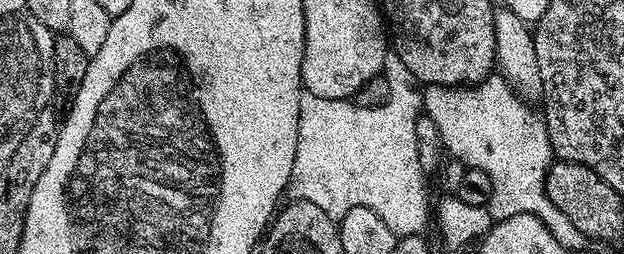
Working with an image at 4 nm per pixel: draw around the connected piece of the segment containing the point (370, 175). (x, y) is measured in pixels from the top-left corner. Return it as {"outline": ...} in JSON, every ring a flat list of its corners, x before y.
{"outline":[[388,56,386,77,391,98,384,105,354,105,356,102,351,99,334,101,304,92,299,108,297,151,289,193,296,201,317,203,325,215,336,219,342,219,351,208,371,208,399,237,414,237,424,232,423,228,431,217,431,201,427,198,428,178,418,159,416,128,421,114,421,93,411,72,397,56]]}

